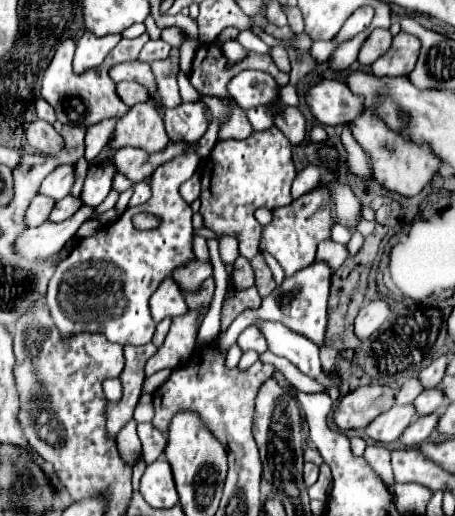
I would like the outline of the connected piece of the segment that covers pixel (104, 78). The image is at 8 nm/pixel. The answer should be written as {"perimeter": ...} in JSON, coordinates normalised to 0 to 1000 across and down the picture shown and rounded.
{"perimeter":[[[147,74],[121,101],[108,132],[99,136],[95,163],[90,163],[90,186],[121,209],[125,233],[138,240],[160,244],[200,244],[213,240],[226,229],[266,229],[279,221],[284,205],[266,198],[266,190],[253,178],[253,159],[244,159],[244,147],[235,140],[191,136],[187,143],[169,147],[160,140],[160,101],[165,101],[165,78]]]}

